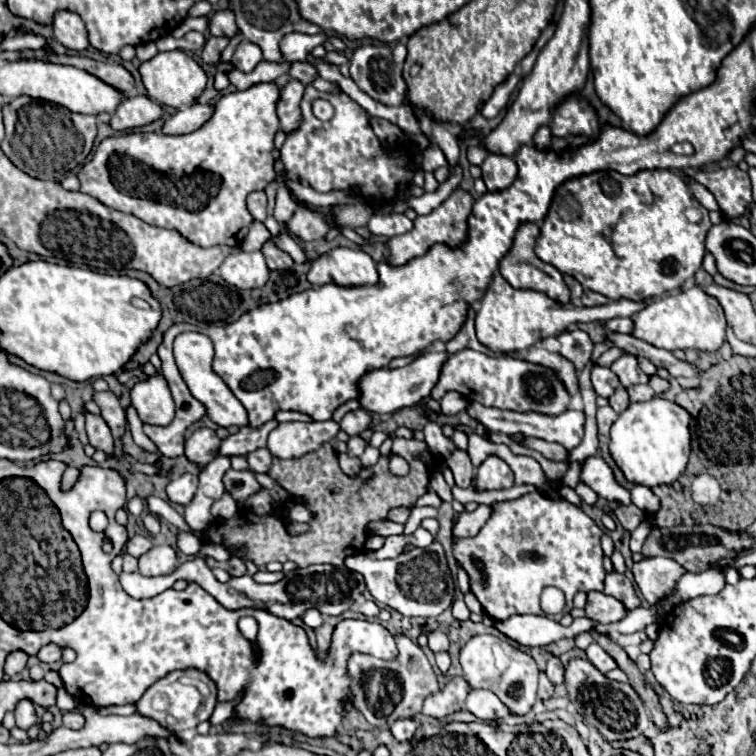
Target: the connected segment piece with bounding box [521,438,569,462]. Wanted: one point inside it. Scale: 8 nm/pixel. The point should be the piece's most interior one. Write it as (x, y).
(551, 450)

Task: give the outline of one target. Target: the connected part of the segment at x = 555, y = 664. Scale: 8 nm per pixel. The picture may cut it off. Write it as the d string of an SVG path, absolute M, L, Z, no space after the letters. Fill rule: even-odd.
M553 656L553 658L547 662L545 674L547 674L547 678L549 678L553 684L561 684L561 682L563 682L563 674L565 674L565 668L563 668L561 660Z

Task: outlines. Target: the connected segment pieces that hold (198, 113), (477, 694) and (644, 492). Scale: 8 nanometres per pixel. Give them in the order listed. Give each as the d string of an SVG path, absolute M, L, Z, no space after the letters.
M191 104L179 112L175 112L163 126L165 134L189 134L201 128L213 116L213 106L209 104Z
M471 690L465 700L465 710L475 714L479 720L499 720L507 716L507 708L491 690Z
M633 486L633 490L631 490L631 500L633 500L633 504L637 506L637 508L641 508L645 514L655 514L657 510L659 510L659 506L661 506L661 502L659 502L659 498L653 494L653 490L651 488L647 488L647 486Z

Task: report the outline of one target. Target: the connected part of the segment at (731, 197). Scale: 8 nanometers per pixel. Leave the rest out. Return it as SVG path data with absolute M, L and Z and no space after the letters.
M731 166L725 170L715 170L715 172L697 170L691 178L701 182L715 194L721 212L729 218L741 216L751 204L749 176L747 176L747 172L743 172L737 166Z

